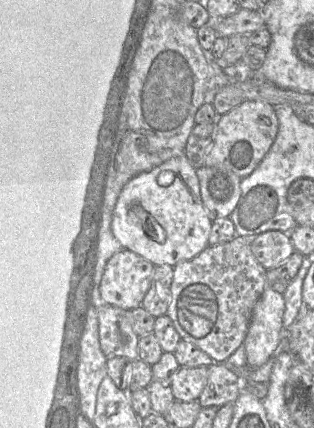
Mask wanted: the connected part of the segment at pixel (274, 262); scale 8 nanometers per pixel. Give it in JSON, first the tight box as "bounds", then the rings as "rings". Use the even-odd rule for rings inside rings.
{"bounds":[251,230,295,270],"rings":[[[277,230],[256,235],[251,239],[251,250],[266,270],[282,264],[295,252],[289,234]]]}

